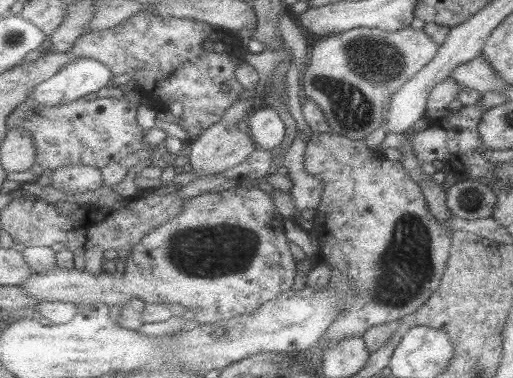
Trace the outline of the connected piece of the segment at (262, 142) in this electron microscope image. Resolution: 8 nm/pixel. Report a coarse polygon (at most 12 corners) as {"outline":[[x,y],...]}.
{"outline":[[256,109],[248,118],[260,149],[274,151],[287,138],[278,109]]}

